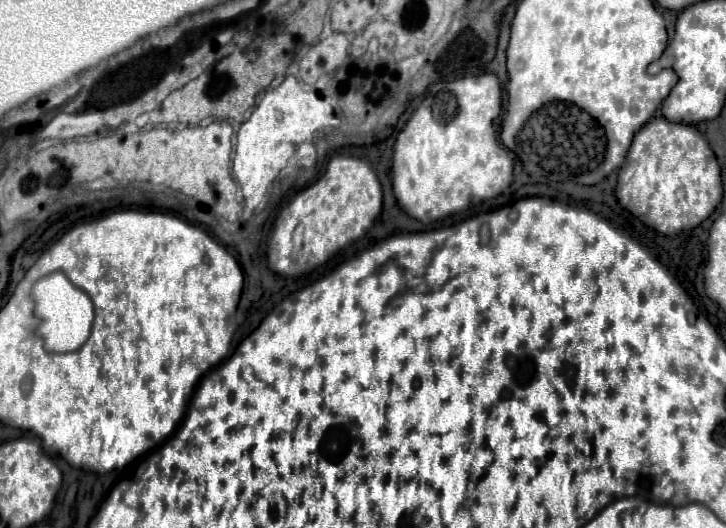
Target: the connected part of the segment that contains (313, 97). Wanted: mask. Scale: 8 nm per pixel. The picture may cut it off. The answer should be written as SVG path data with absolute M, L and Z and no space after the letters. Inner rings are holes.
M287 76L285 82L269 92L257 104L247 122L237 132L237 150L233 160L233 174L241 184L247 208L257 208L263 200L269 184L293 158L299 142L311 142L317 132L325 128L337 128L341 118L329 100L319 96L315 90L305 90L295 76Z

